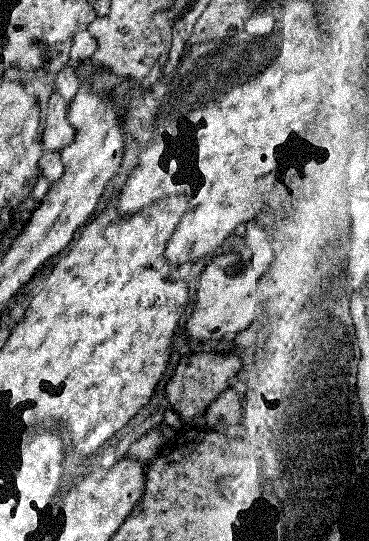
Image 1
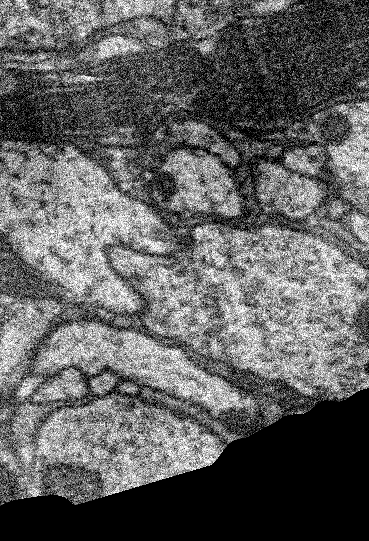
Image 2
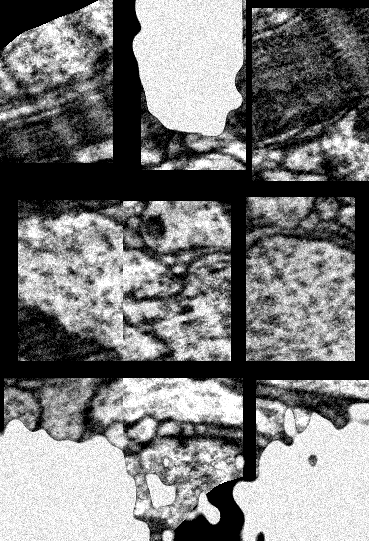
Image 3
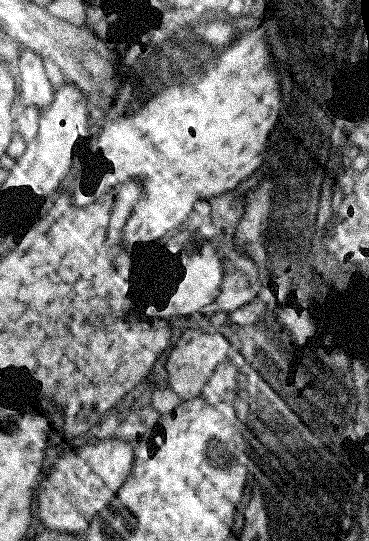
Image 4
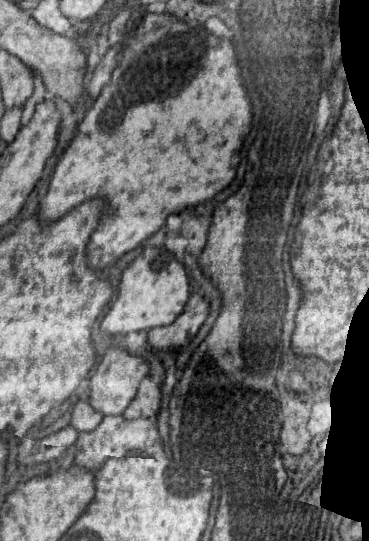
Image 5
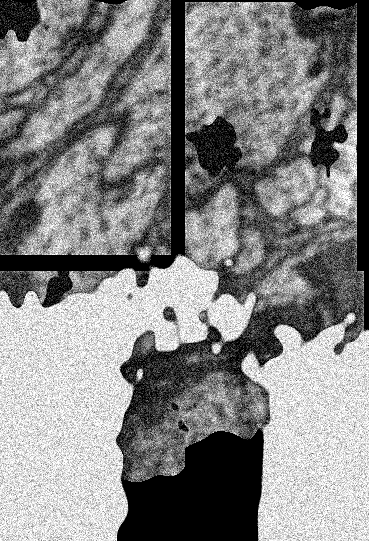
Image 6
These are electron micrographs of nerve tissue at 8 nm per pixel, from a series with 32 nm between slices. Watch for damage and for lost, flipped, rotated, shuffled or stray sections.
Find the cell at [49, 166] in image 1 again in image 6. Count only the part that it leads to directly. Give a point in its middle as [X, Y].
[2, 125]

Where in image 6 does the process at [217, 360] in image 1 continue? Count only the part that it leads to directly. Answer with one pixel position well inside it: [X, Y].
[289, 185]

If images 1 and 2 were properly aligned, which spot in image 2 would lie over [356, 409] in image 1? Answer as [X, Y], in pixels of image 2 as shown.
[296, 11]

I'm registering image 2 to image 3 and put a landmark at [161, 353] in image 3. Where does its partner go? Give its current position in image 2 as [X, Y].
[146, 310]

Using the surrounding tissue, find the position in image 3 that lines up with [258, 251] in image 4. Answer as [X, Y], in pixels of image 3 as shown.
[161, 138]

